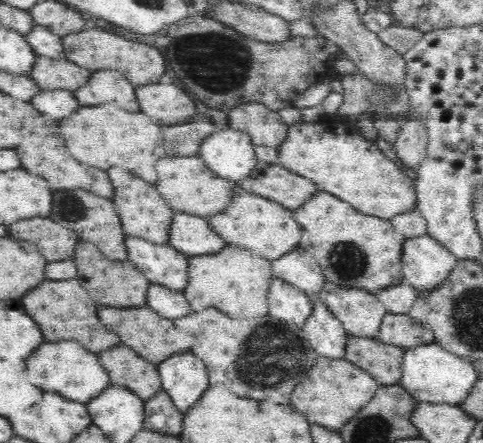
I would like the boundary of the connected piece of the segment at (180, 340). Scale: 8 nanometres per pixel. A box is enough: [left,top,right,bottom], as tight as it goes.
[98,308,196,365]

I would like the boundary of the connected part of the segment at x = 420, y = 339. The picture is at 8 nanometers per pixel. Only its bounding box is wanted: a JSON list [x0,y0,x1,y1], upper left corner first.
[376,313,436,350]

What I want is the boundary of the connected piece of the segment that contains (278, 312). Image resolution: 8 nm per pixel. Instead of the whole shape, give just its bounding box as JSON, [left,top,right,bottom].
[267,278,312,326]

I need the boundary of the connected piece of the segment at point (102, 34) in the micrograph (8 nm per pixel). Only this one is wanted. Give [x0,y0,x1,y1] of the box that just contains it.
[61,28,166,87]

